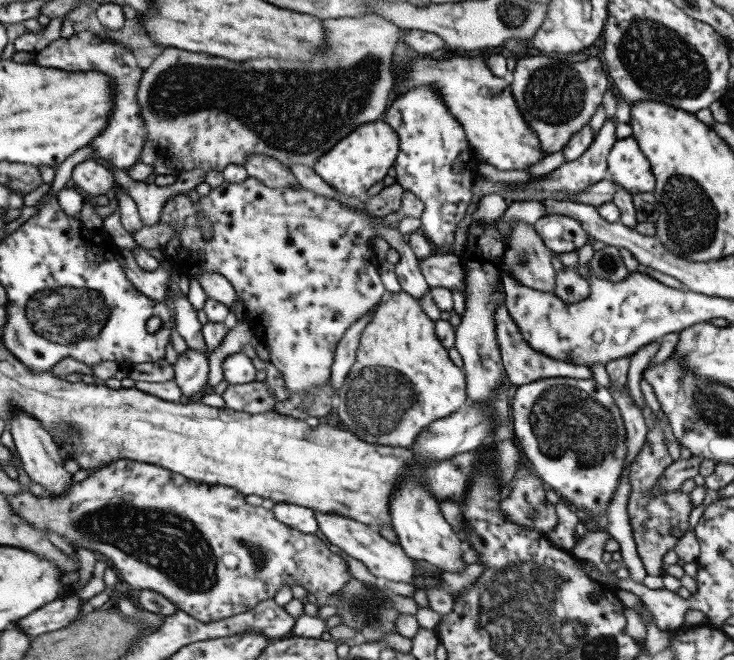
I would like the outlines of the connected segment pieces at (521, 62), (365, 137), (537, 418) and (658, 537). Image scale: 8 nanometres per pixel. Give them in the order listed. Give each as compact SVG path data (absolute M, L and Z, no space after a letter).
M541 54L517 59L516 69L508 75L516 107L528 127L534 130L546 155L559 152L579 130L590 123L602 105L602 96L611 86L606 67L598 57L580 62L552 59Z
M379 120L356 127L352 134L340 140L332 150L320 155L313 169L338 194L364 198L365 192L382 181L394 166L398 152L399 139L396 132L389 124Z
M541 378L518 386L512 398L512 424L517 446L525 461L544 484L559 494L568 504L583 507L589 515L585 521L591 525L605 524L606 510L614 498L624 458L628 454L626 427L620 409L610 391L594 379Z
M656 418L656 423L647 430L647 438L642 445L642 450L630 463L630 495L628 495L627 512L632 528L633 539L637 554L650 576L661 576L662 560L670 550L676 546L676 542L686 534L689 528L688 518L694 510L690 501L690 495L680 489L666 491L666 493L652 493L658 490L658 480L664 474L664 470L673 463L668 453L666 436Z

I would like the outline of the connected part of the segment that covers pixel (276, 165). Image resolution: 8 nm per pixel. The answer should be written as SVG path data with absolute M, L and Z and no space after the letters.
M253 154L246 157L244 163L247 175L262 180L268 187L300 187L293 172L286 166L280 164L276 158L265 156L264 154Z

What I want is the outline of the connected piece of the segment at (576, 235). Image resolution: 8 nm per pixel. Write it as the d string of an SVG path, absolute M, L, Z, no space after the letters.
M558 214L540 218L533 227L544 244L557 254L578 250L587 243L589 237L585 225Z

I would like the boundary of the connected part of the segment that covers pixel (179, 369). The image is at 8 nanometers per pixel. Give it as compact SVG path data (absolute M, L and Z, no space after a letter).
M187 349L173 365L173 378L182 390L182 401L196 398L208 386L209 358L197 351Z

